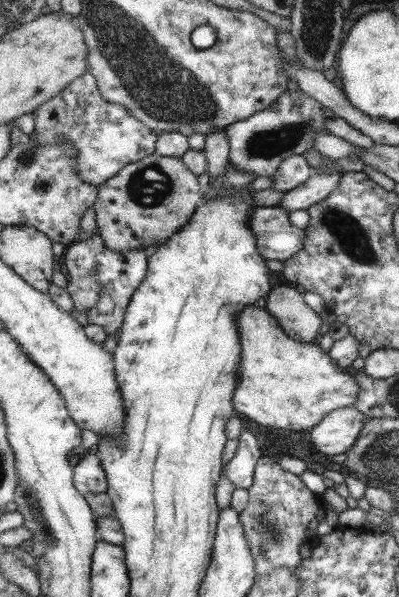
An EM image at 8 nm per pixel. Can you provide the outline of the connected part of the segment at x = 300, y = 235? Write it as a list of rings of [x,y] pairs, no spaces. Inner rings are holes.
[[[256,207],[248,214],[248,227],[252,231],[252,237],[256,241],[255,251],[262,260],[287,261],[298,254],[304,247],[304,229],[292,225],[288,219],[290,211],[284,211],[280,207]]]

